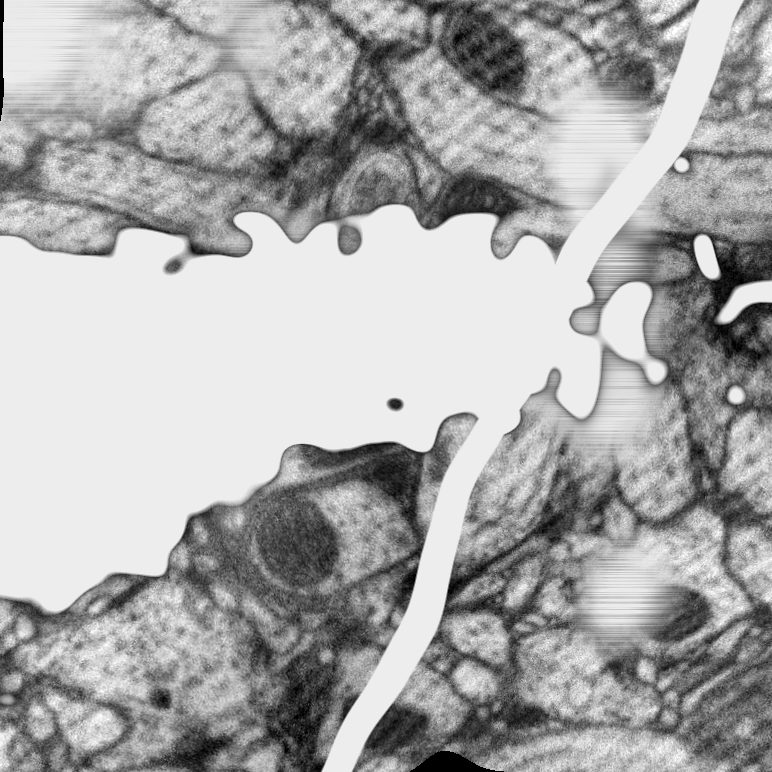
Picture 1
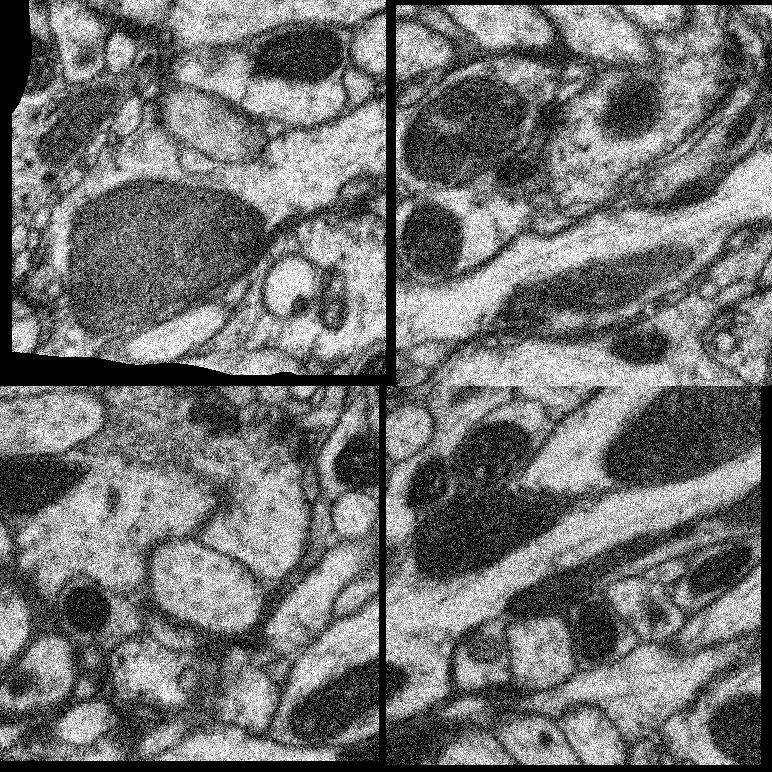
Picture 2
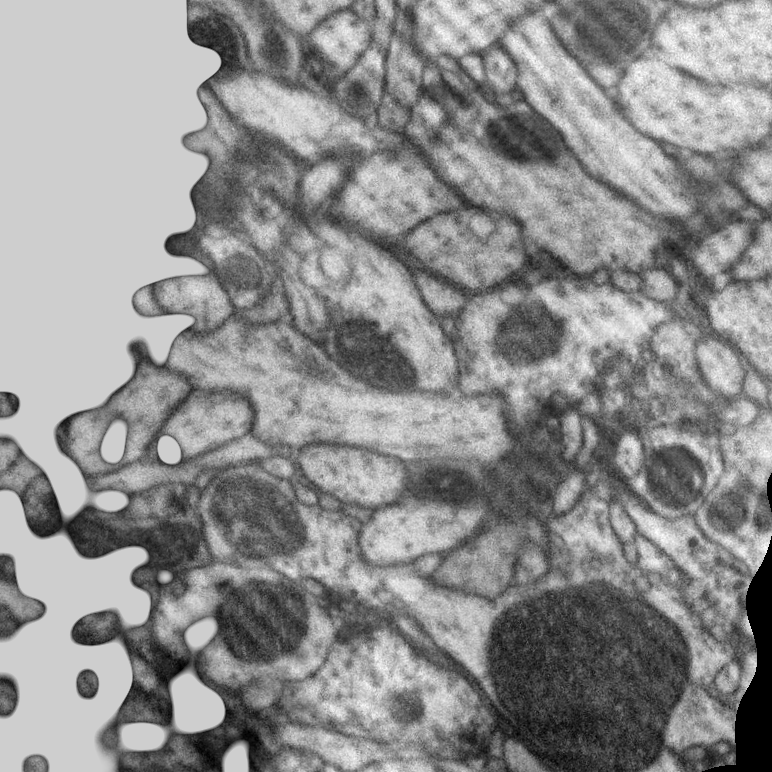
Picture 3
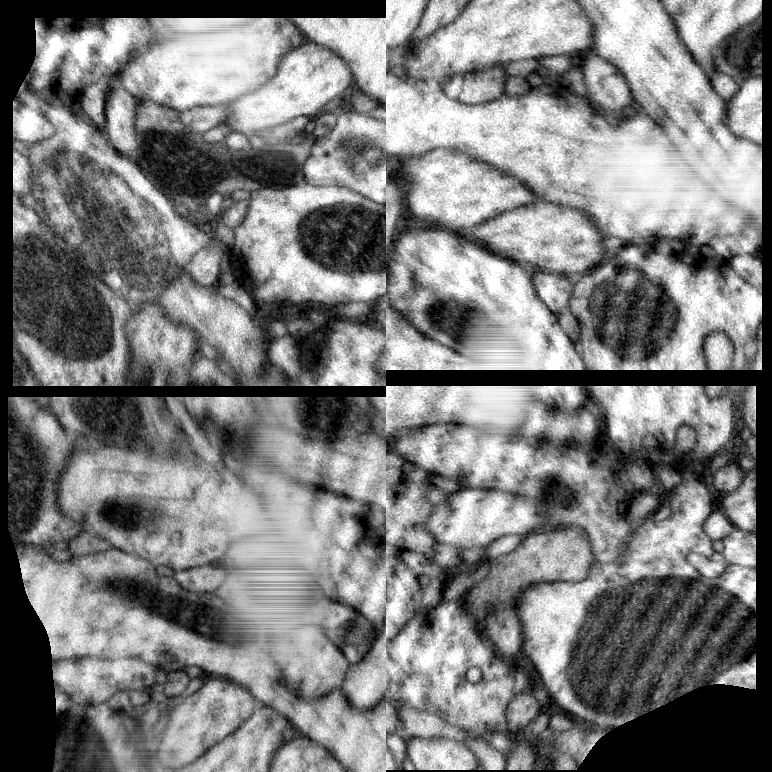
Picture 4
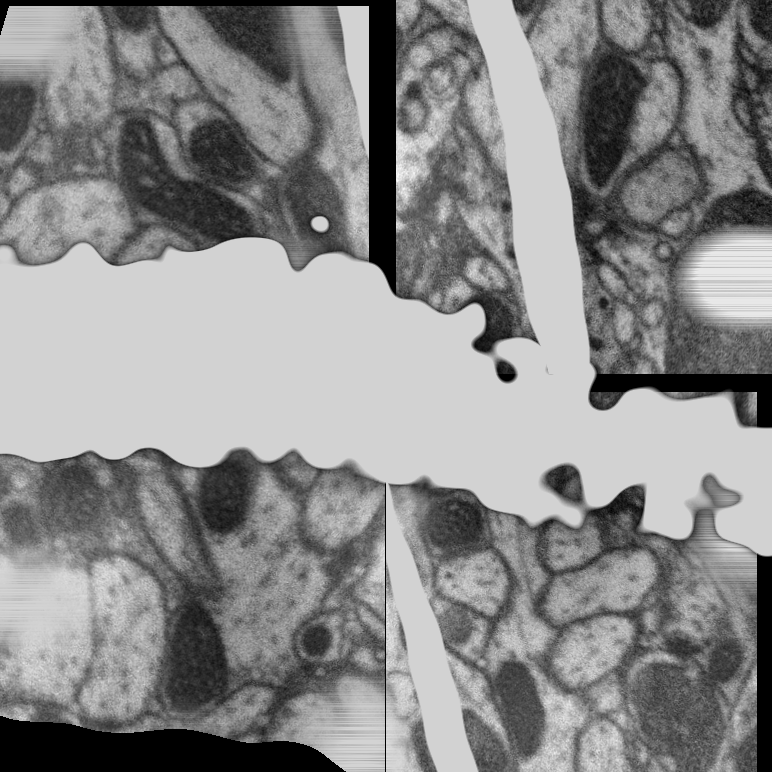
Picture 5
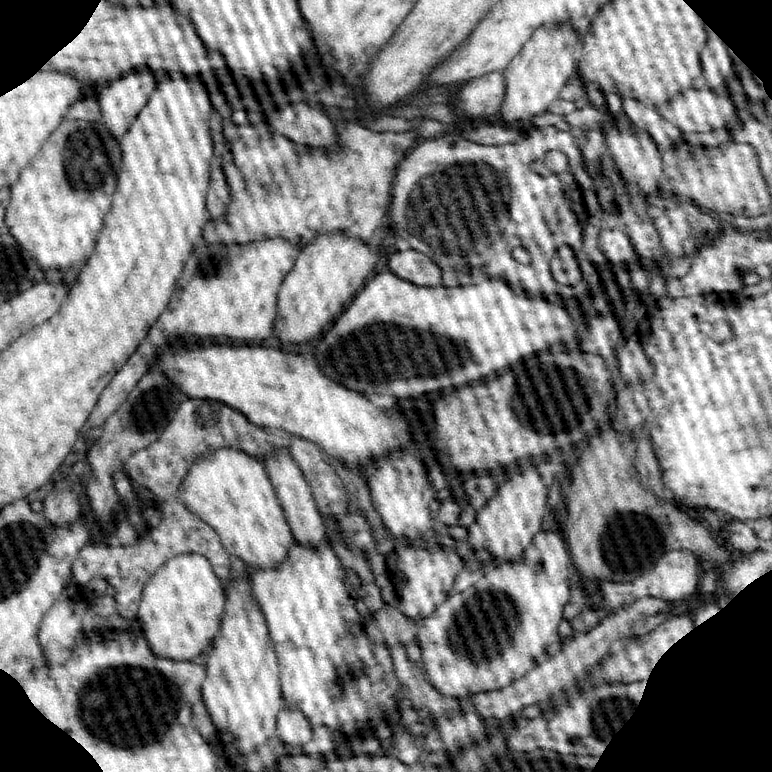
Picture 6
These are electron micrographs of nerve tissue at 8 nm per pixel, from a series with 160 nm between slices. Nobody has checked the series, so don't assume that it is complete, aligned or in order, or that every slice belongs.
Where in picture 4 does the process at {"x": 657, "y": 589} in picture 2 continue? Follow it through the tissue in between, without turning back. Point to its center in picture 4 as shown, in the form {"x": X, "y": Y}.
{"x": 207, "y": 579}

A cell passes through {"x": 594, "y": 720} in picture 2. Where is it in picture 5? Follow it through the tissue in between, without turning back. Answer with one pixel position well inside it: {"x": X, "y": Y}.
{"x": 571, "y": 540}

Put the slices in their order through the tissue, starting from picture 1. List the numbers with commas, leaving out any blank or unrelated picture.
1, 6, 4, 3, 5, 2

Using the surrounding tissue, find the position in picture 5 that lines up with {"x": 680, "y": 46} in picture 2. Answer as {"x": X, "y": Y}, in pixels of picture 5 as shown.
{"x": 605, "y": 543}

